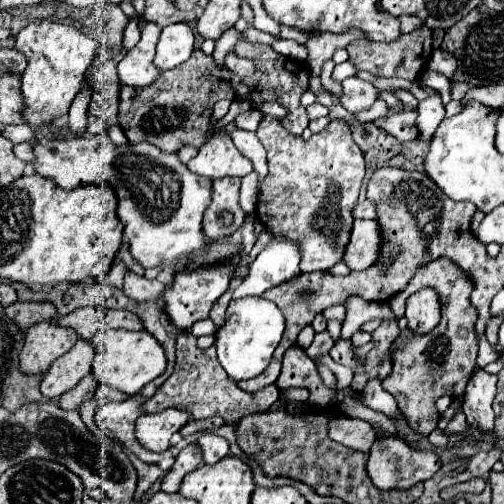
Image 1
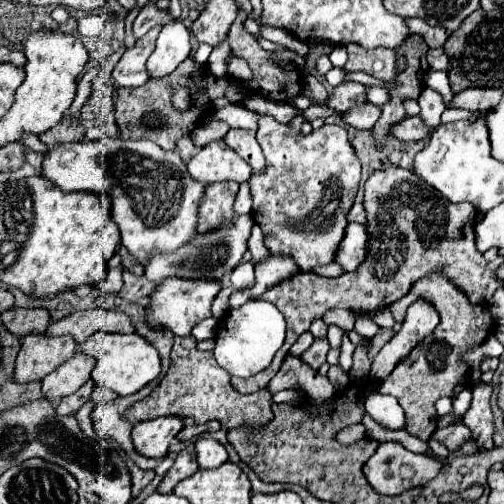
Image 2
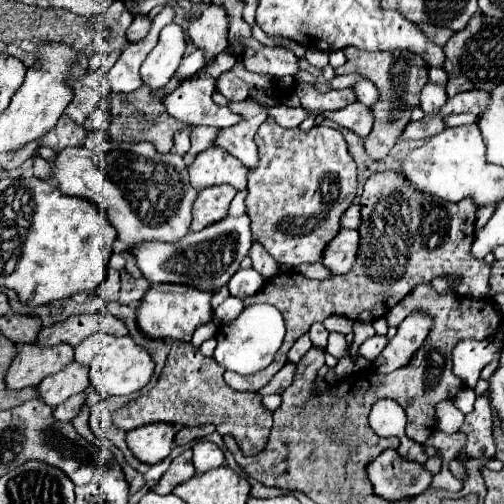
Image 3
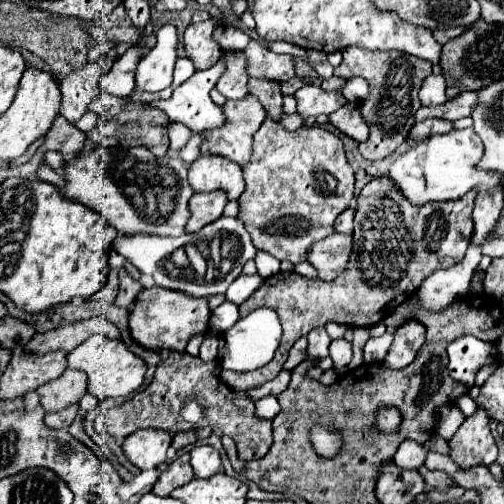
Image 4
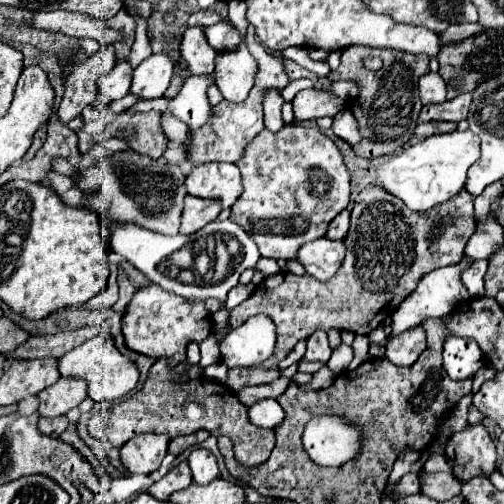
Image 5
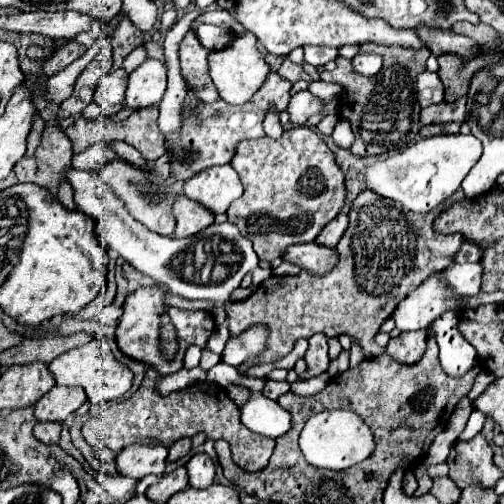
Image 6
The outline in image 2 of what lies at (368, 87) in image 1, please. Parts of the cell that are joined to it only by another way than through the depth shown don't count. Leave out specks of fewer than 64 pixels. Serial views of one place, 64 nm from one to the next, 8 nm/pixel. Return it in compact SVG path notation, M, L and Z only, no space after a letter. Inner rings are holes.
M346 82L334 88L332 96L328 96L324 106L330 106L336 112L346 112L348 108L356 104L364 104L364 102L366 102L366 86L358 82Z

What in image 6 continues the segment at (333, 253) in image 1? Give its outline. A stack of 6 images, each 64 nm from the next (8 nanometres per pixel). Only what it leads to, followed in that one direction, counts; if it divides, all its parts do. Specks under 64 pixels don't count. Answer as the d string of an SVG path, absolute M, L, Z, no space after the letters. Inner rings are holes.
M296 126L290 128L282 134L282 138L260 138L260 140L242 140L236 146L236 154L230 162L230 166L238 172L242 184L244 184L244 194L234 200L228 208L228 220L238 226L240 234L254 242L254 252L258 254L260 260L276 260L282 256L284 248L292 244L302 244L302 242L314 242L320 230L338 216L342 210L344 198L346 198L346 188L344 188L344 174L338 168L332 152L324 144L322 136L306 126Z

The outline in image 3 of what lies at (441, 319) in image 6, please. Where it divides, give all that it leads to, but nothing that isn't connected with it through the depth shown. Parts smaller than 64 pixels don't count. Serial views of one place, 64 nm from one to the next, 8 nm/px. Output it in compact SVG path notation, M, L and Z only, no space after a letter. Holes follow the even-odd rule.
M496 338L460 340L452 350L452 372L460 380L464 380L468 388L474 388L480 378L480 370L488 362L498 360L500 350L502 350L502 342L498 342Z

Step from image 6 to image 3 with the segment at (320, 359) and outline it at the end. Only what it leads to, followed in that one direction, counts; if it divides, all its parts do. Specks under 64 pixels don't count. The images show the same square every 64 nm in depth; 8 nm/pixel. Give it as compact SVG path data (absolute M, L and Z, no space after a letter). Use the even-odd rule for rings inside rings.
M314 324L314 326L310 328L308 336L310 336L310 340L312 340L312 346L314 346L314 348L320 348L320 350L324 350L324 348L326 348L328 330L324 328L324 324Z

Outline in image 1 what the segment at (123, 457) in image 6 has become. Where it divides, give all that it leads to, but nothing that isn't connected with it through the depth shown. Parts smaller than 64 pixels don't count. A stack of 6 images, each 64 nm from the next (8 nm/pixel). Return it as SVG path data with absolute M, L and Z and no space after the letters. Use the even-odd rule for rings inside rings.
M168 408L152 416L140 416L136 420L136 440L150 452L164 452L170 446L170 438L188 422L188 412Z

